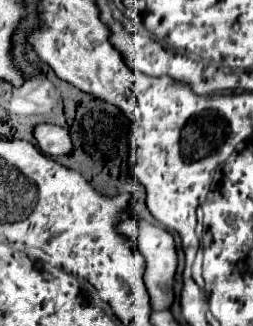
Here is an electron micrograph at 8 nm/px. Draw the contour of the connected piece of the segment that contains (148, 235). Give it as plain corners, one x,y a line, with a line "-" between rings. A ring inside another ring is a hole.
126,218
124,222
118,224
120,232
126,234
128,238
132,238
138,244
138,250
144,254
146,258
146,288
148,294
152,298
152,308
156,310
168,310
174,302
174,276
176,276
176,268
178,268
178,254
176,254
176,244
174,238
168,230
164,230
162,226
144,222
144,220
136,220
136,218

